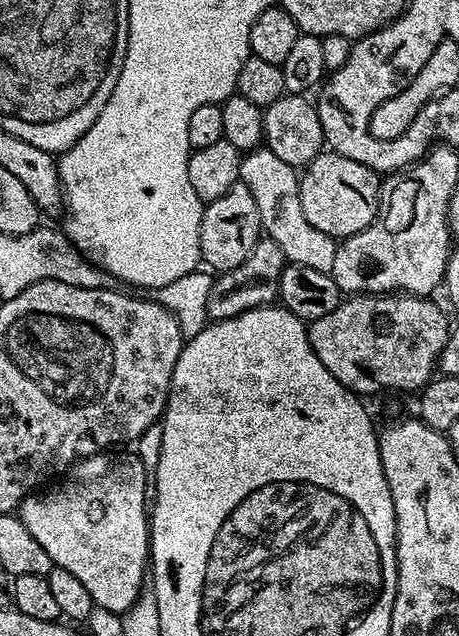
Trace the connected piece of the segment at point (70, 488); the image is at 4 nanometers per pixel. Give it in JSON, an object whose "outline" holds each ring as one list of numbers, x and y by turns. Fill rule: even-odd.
{"outline":[[102,451,74,461,64,476,58,480,62,480,58,485,50,484,40,491,34,491,29,496,24,497,19,506,19,516,23,527,27,527,27,531,31,531,31,535,41,544,43,551,47,551,47,555,51,555,54,565,63,567,63,571,71,571,71,575,77,576,83,582,83,587,87,587,87,592,90,593,94,605,123,614,133,606,147,581,147,566,151,561,151,517,147,512,147,494,143,487,143,479,145,478,143,463,139,463,136,452,133,451,121,453,118,457,115,454,116,452,113,451]]}

